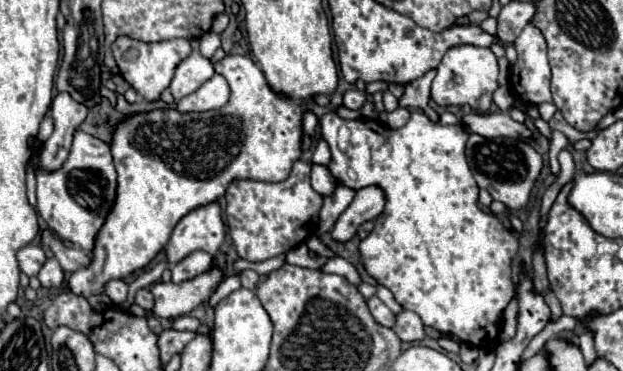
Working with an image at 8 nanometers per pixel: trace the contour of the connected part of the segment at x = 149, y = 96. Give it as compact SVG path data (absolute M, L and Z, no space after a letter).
M127 35L117 37L113 43L113 57L117 61L117 67L123 75L123 79L147 101L157 101L161 91L169 87L173 79L175 67L187 59L191 53L191 45L187 39L169 39L169 41L159 41L159 43L145 43L139 39L131 39Z

